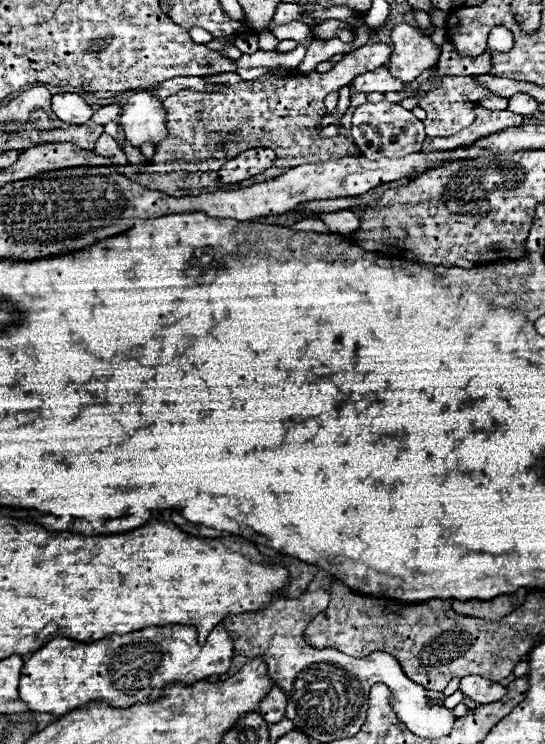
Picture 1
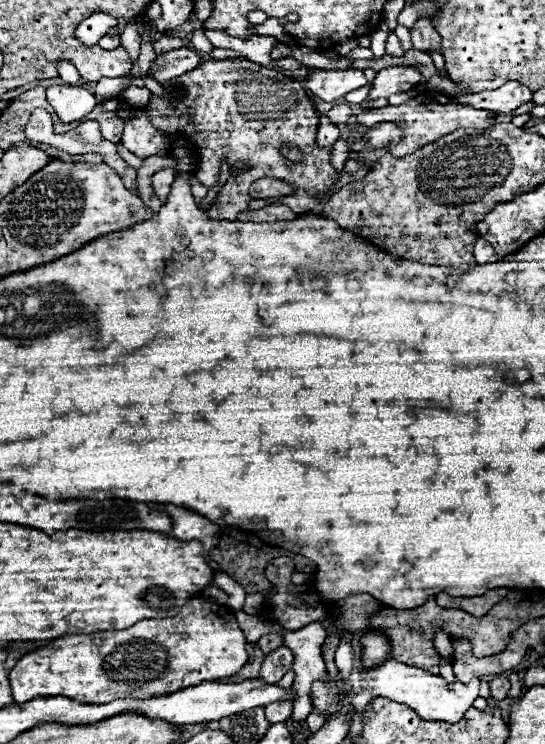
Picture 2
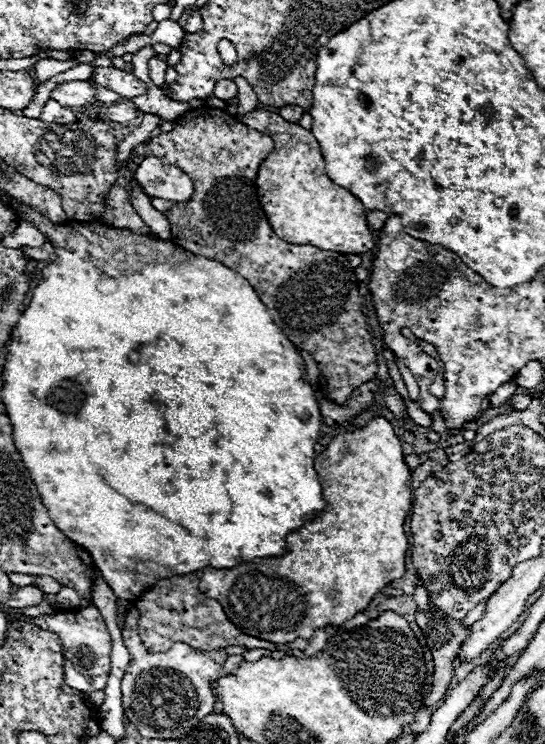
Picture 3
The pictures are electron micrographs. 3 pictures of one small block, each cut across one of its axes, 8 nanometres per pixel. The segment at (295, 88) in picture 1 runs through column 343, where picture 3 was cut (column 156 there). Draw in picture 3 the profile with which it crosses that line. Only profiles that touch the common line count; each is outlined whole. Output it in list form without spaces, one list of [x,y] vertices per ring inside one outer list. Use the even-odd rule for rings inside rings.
[[[150,58],[148,60],[148,70],[150,70],[150,80],[154,86],[162,86],[164,84],[164,72],[166,72],[166,62],[158,60],[158,58]],[[196,108],[189,110],[176,118],[174,130],[168,134],[154,136],[146,142],[146,156],[160,156],[168,160],[168,164],[182,168],[194,182],[194,198],[190,202],[180,204],[180,212],[164,212],[170,220],[172,242],[186,248],[188,252],[212,258],[222,262],[224,266],[232,268],[236,274],[246,278],[260,300],[266,304],[272,320],[280,330],[292,340],[298,348],[312,354],[318,362],[318,390],[336,404],[346,404],[350,394],[364,382],[372,380],[378,372],[378,362],[374,348],[370,344],[370,334],[366,330],[366,318],[360,310],[360,294],[358,294],[358,280],[354,268],[348,264],[346,256],[332,250],[322,250],[308,244],[290,244],[280,240],[268,218],[262,210],[256,192],[256,176],[260,162],[272,152],[272,138],[250,130],[242,122],[238,122],[232,114],[218,108]]]

